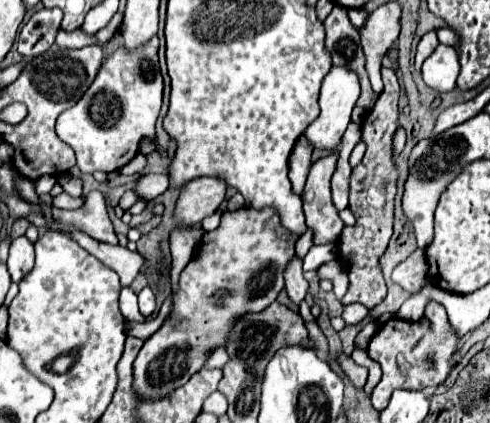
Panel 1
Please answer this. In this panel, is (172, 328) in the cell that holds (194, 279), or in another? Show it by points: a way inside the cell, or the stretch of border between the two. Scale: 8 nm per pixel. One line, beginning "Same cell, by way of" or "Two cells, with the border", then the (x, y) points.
Same cell, by way of (189, 304)

